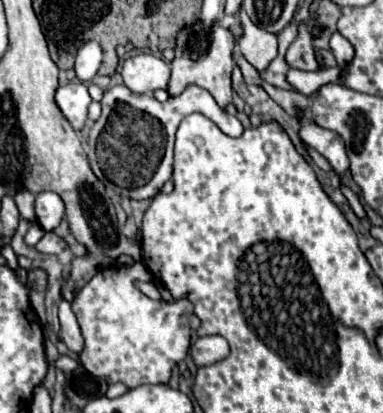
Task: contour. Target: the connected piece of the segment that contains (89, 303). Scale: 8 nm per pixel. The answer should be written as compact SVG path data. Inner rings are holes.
M134 263L128 267L106 267L100 269L74 297L72 311L80 323L82 337L84 337L84 351L80 353L80 361L86 371L94 377L102 377L108 383L126 383L130 389L142 383L168 383L174 365L178 365L190 347L190 313L194 311L188 295L182 299L174 299L174 303L154 301L146 297L138 287L136 281L146 279L146 267L142 263Z

